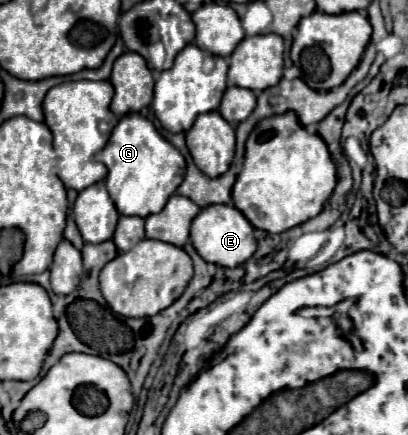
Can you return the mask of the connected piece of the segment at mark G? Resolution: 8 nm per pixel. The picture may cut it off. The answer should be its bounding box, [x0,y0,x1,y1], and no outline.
[100,114,186,218]

